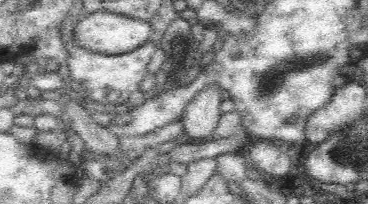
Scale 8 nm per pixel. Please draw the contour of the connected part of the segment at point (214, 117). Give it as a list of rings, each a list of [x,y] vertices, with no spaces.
[[[210,85],[200,91],[184,108],[180,122],[184,132],[190,138],[198,138],[200,141],[210,140],[213,134],[217,134],[218,120],[222,112],[221,88],[218,85]]]

